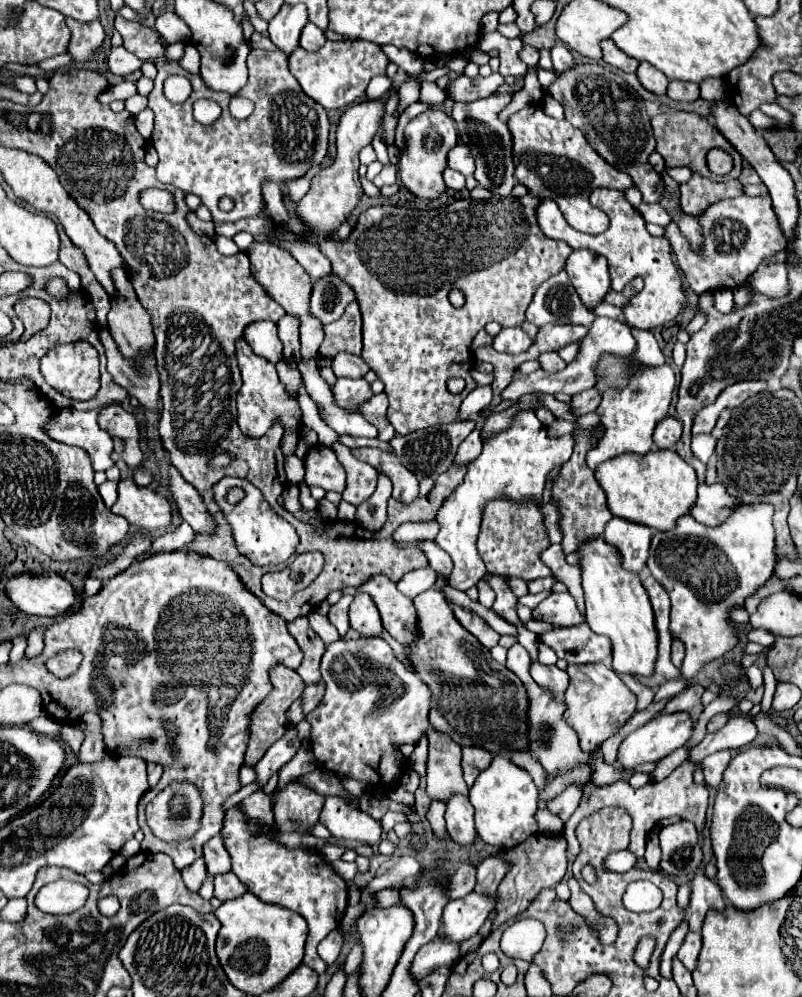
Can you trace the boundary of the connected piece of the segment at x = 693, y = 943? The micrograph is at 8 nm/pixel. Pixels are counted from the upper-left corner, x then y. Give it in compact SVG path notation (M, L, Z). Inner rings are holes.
M688 933L680 951L678 951L678 959L682 961L682 965L692 973L694 967L696 967L696 959L698 959L698 953L700 953L700 947L702 947L702 939L700 939L700 933Z

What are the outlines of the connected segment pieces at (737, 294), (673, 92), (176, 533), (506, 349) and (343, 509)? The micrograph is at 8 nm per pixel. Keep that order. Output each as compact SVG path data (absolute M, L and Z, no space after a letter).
M744 283L744 285L738 287L738 289L732 289L732 293L734 293L734 309L736 309L736 307L744 307L744 305L750 303L750 299L752 299L752 295L750 295L750 285L748 285L748 283Z
M670 81L668 85L668 93L666 93L670 99L674 101L696 101L700 99L700 89L696 83L676 83L676 81Z
M182 523L174 529L170 529L168 533L160 535L150 549L146 551L148 555L158 555L158 553L172 553L172 551L180 551L186 545L190 545L194 541L194 531L192 527L188 527L188 523Z
M504 327L494 337L494 349L500 353L524 353L532 345L532 339L522 327Z
M341 500L338 506L338 520L343 522L353 522L355 520L355 513L356 507L344 500Z

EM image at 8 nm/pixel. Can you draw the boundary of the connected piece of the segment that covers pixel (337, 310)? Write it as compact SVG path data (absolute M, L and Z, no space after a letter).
M330 273L324 279L312 281L310 315L316 317L322 325L328 325L340 319L346 305L352 301L356 301L354 289L336 273Z

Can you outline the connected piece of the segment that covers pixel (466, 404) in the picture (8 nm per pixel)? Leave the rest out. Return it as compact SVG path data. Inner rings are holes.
M478 386L462 402L459 409L459 419L469 420L471 415L478 414L483 408L488 407L493 396L491 386Z

